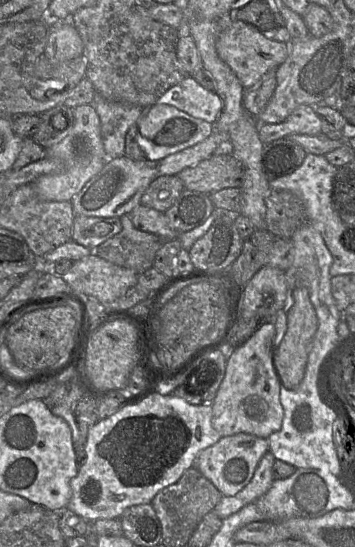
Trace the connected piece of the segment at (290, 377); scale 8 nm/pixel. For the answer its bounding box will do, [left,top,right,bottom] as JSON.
[273,285,317,389]

